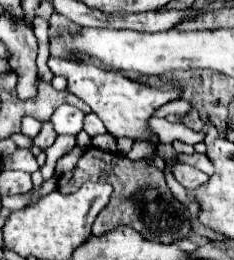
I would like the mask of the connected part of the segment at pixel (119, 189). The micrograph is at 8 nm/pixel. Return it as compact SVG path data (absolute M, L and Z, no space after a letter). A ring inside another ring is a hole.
M89 148L71 174L61 176L57 182L59 192L71 194L75 192L83 182L109 182L113 184L113 194L105 210L97 216L93 224L93 236L101 236L103 232L111 232L111 228L117 226L131 226L135 228L145 240L157 240L159 244L171 244L181 238L187 238L191 232L191 220L187 216L187 208L173 198L171 190L165 184L163 172L149 166L145 160L131 162L125 156L109 154L99 148Z

